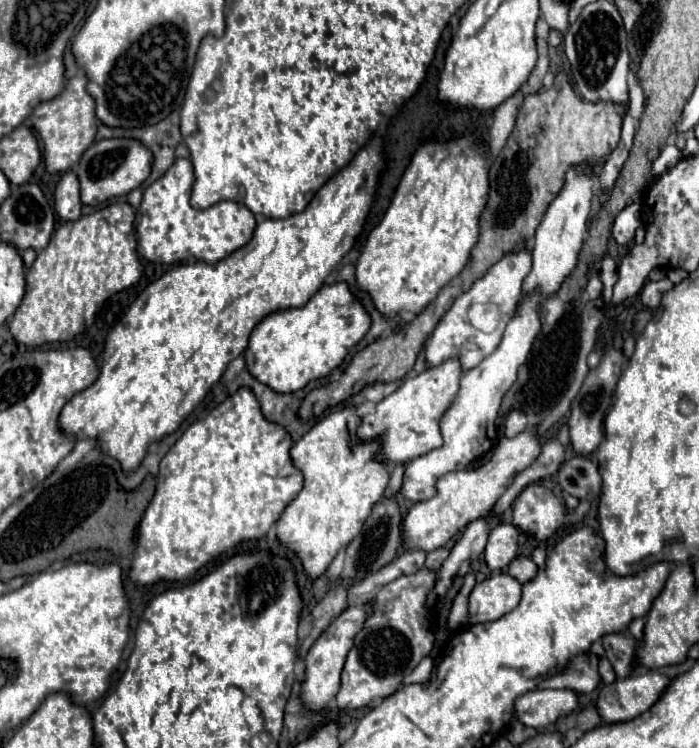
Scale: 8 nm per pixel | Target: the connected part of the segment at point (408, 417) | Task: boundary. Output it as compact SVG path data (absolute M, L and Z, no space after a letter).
M451 357L437 367L427 367L413 379L405 379L405 383L395 393L377 403L373 413L363 417L363 425L357 429L357 435L361 439L371 439L383 433L383 453L379 455L379 459L387 463L407 463L419 455L429 453L433 447L441 447L443 439L439 431L439 421L441 415L445 415L445 407L453 403L453 395L457 395L457 383L461 375L463 369L459 359Z

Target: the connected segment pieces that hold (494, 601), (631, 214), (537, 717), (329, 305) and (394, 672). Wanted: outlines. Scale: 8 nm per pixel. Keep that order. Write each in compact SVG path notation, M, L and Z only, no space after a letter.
M499 573L499 575L491 575L489 579L485 579L483 583L477 583L469 595L469 625L477 625L477 623L487 623L487 621L495 621L499 617L503 617L505 613L509 613L511 609L517 607L519 603L519 595L521 595L521 585L517 579L513 579L509 573Z
M631 203L617 215L617 219L613 223L613 239L619 245L629 245L635 237L635 229L639 225L641 225L641 205Z
M541 689L529 691L515 701L515 717L529 727L545 729L559 717L573 713L579 707L579 695L573 691Z
M347 281L323 285L307 305L275 311L253 329L245 351L247 369L261 383L267 383L279 393L303 389L309 381L325 377L329 371L339 367L369 327L371 317L363 303L351 293Z
M421 569L415 575L405 575L389 585L381 587L375 595L375 613L367 617L365 627L355 637L355 645L347 655L341 689L337 693L337 707L361 709L373 699L383 699L391 695L399 685L403 675L411 673L423 657L429 655L435 643L435 635L429 629L431 611L425 609L425 595L435 581L435 571Z

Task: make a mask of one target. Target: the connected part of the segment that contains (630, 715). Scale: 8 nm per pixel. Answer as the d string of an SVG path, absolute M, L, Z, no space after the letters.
M659 671L633 673L625 679L617 679L611 685L603 685L597 697L597 711L603 723L623 723L635 719L647 711L665 691L669 679Z

